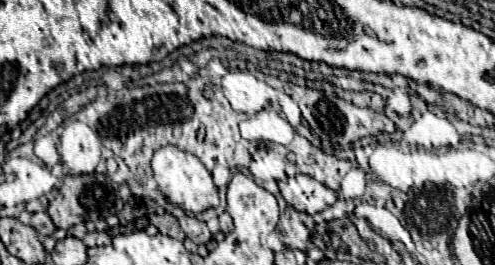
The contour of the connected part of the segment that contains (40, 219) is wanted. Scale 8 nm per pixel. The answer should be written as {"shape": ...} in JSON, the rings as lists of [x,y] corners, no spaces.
{"shape":[[[45,211],[33,213],[33,217],[31,217],[31,227],[37,229],[41,235],[51,235],[51,233],[55,231],[55,225],[53,225],[51,217],[49,217]]]}

